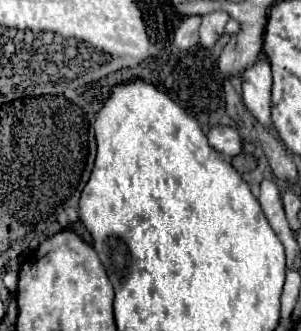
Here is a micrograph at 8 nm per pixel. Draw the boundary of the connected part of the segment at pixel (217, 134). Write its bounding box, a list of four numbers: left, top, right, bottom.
[208,126,242,158]

